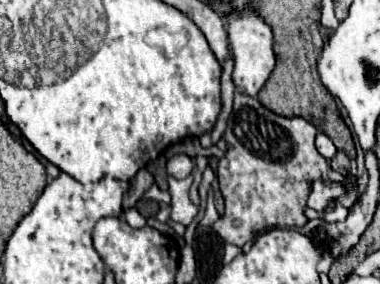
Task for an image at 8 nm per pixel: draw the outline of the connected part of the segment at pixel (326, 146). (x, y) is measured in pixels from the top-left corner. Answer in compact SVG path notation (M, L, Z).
M318 134L316 136L316 148L318 148L318 152L326 158L326 160L330 160L334 154L336 154L336 146L332 144L332 140L326 136L326 134Z

